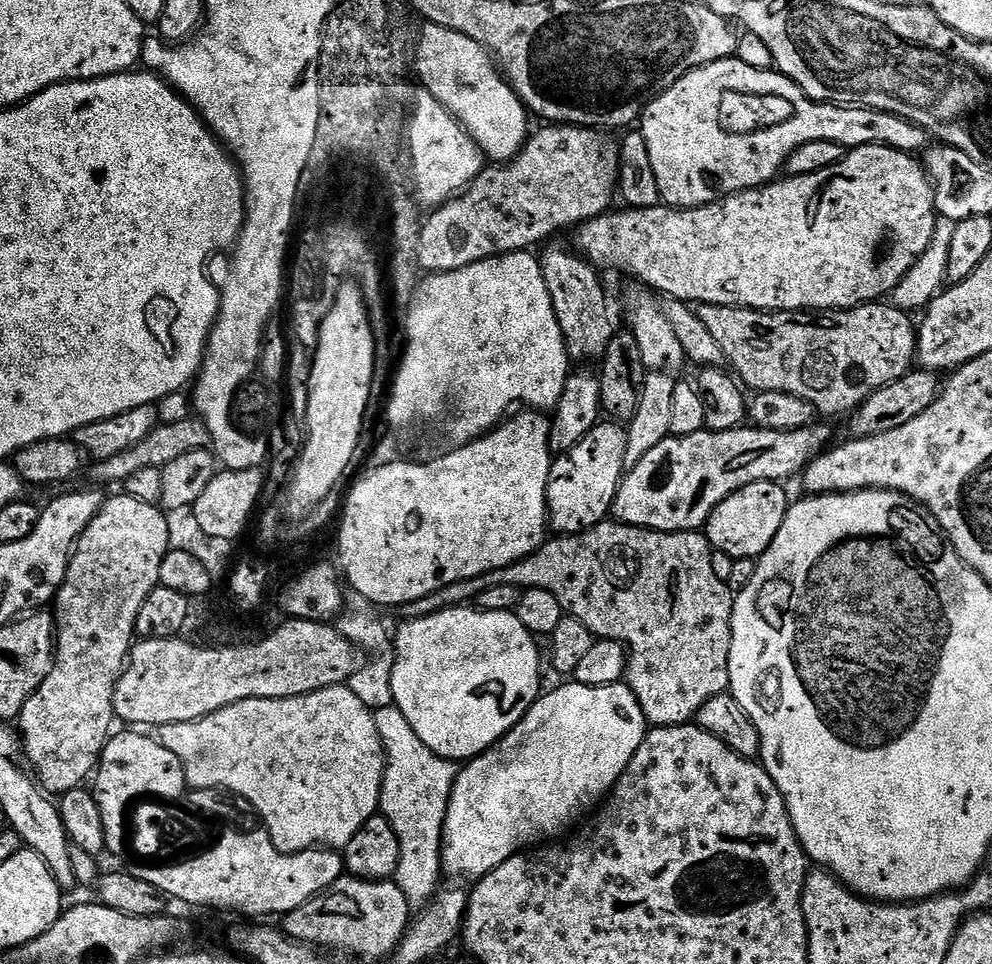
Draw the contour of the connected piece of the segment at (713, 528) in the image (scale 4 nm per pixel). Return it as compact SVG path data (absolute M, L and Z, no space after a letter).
M763 480L742 486L742 490L727 496L714 514L710 514L706 525L706 537L712 548L730 554L735 561L763 556L770 542L774 542L790 507L784 487L783 483Z

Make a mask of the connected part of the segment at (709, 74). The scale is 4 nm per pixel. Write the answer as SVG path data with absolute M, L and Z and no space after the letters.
M735 58L710 62L678 78L674 86L666 89L661 96L655 96L645 106L638 121L638 130L646 138L646 150L650 150L650 162L654 165L654 178L658 178L661 201L669 208L701 208L724 196L771 184L781 175L790 154L806 142L832 140L849 149L861 148L863 144L881 144L909 154L919 153L930 144L927 129L920 128L911 120L903 120L893 112L811 100L781 72L746 66L746 62Z

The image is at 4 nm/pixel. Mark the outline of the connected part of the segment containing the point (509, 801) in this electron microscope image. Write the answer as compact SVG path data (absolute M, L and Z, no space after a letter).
M564 682L553 692L545 691L495 746L457 771L442 834L443 871L452 876L479 878L521 850L555 841L552 839L562 835L583 814L584 808L599 805L611 793L649 731L648 719L627 683L586 686Z

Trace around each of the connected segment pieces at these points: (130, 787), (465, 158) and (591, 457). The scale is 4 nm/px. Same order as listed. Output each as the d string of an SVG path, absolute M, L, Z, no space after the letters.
M140 730L117 731L104 745L100 754L100 762L94 773L96 788L94 795L98 802L98 810L102 814L102 830L104 831L104 846L109 853L120 854L121 817L125 813L124 803L129 797L138 797L139 792L158 792L163 797L177 797L186 792L188 780L184 776L182 762L170 750L166 750L159 739L143 736Z
M426 90L417 94L412 117L406 120L406 156L407 152L412 159L410 184L424 210L435 210L459 196L486 167L486 157L472 135Z
M601 422L595 424L582 442L553 459L548 483L548 522L553 533L578 535L609 519L612 503L616 501L616 491L626 475L624 459L627 449L625 425Z

